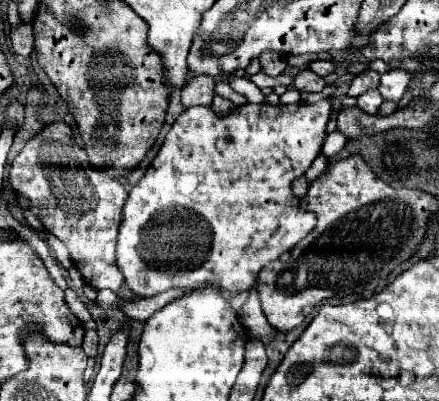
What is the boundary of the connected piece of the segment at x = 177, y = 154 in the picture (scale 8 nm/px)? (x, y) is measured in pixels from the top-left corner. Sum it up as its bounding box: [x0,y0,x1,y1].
[118,99,332,297]

